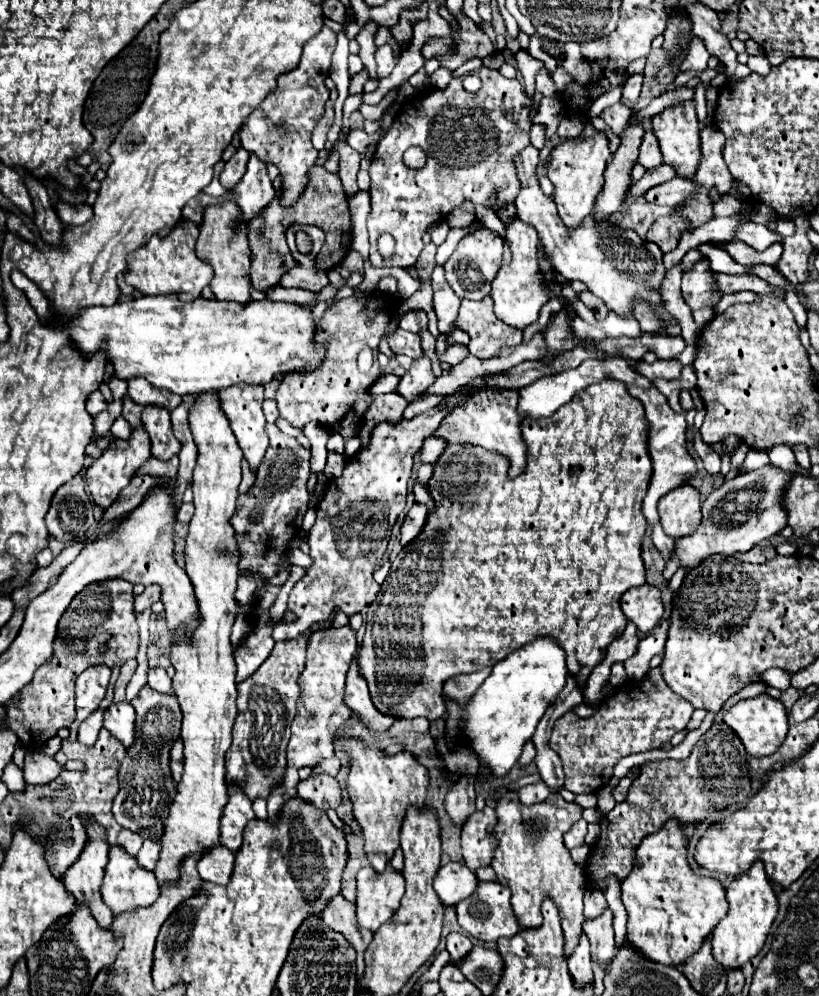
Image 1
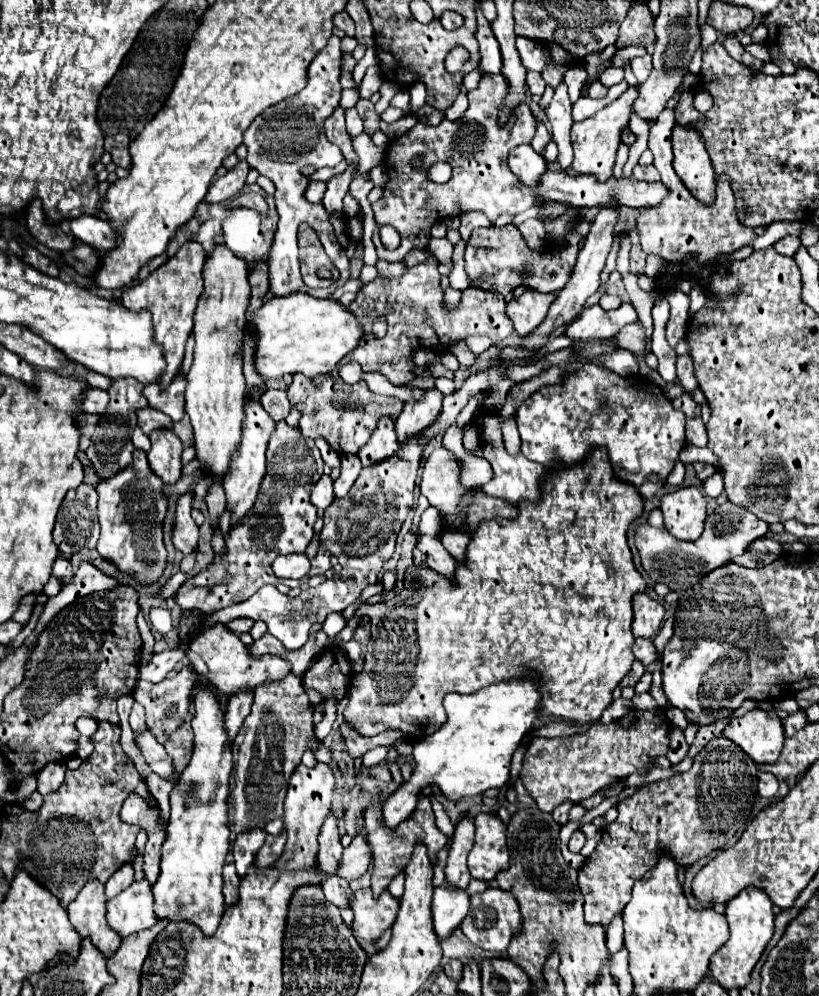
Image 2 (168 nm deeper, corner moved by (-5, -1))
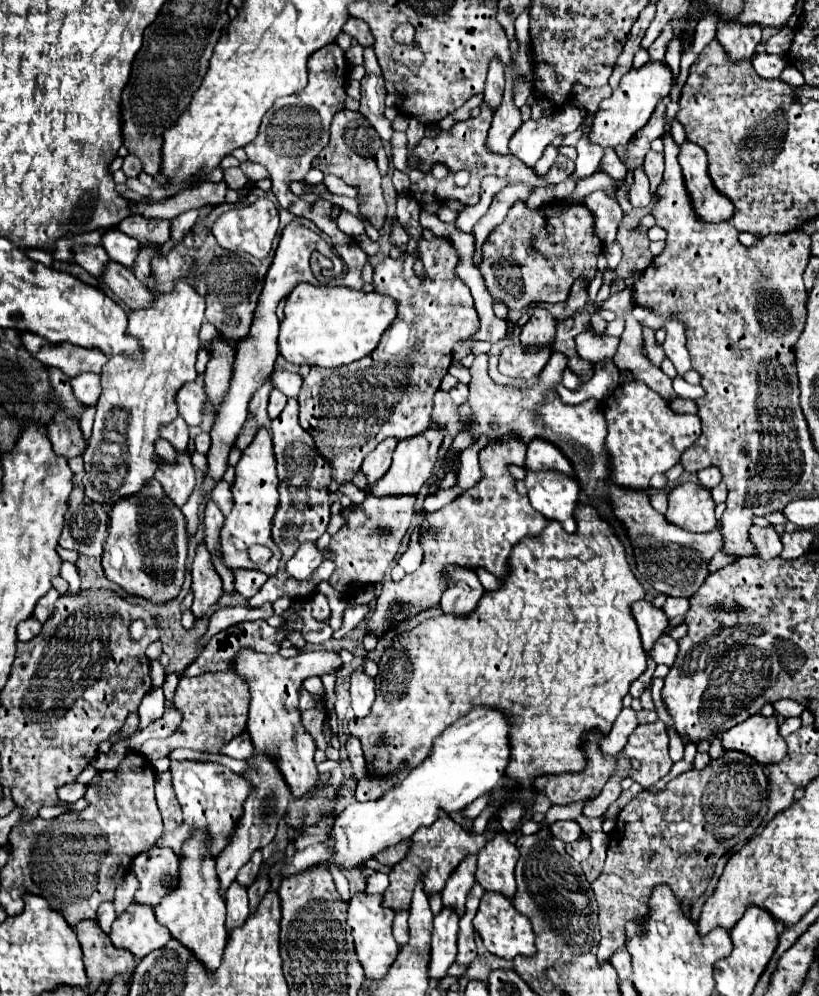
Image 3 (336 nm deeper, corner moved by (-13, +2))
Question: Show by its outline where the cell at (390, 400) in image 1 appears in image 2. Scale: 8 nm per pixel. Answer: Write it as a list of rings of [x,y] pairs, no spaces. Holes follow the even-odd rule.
[[[381,417],[381,421],[377,423],[377,429],[373,431],[373,437],[369,437],[369,441],[359,449],[357,457],[365,459],[369,457],[373,463],[395,455],[395,451],[399,449],[399,441],[397,441],[397,433],[395,433],[395,419],[393,417]]]

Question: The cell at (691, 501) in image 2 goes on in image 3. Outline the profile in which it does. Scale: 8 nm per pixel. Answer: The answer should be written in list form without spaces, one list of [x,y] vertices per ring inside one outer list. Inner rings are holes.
[[[679,484],[671,490],[669,494],[669,508],[665,512],[665,520],[671,524],[687,530],[687,532],[709,532],[715,530],[717,520],[715,520],[715,502],[711,500],[711,492],[705,490],[701,484]]]

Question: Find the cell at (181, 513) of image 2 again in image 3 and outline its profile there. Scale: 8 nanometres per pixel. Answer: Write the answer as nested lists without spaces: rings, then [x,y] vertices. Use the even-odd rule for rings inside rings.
[[[201,546],[197,550],[197,556],[193,560],[193,570],[191,570],[191,576],[193,576],[193,606],[191,606],[191,612],[195,616],[195,620],[203,618],[209,610],[209,606],[217,604],[221,594],[223,594],[223,588],[221,588],[221,578],[219,574],[215,572],[213,564],[209,562],[211,556],[207,552],[205,546]]]

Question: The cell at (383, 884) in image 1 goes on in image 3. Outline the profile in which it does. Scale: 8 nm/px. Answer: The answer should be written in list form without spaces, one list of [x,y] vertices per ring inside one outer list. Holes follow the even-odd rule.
[[[355,894],[355,898],[349,902],[349,914],[347,914],[347,924],[351,926],[351,934],[355,940],[355,950],[357,950],[357,960],[363,966],[365,978],[367,980],[381,980],[385,978],[389,966],[395,962],[399,954],[399,944],[395,942],[391,934],[391,922],[395,918],[395,912],[383,906],[383,896],[381,894]]]

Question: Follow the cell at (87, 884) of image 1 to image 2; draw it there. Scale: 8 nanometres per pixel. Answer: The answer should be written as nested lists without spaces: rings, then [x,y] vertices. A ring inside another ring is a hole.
[[[89,879],[75,901],[69,903],[69,919],[81,937],[91,937],[93,945],[111,957],[117,951],[121,939],[105,919],[105,885],[97,879]]]

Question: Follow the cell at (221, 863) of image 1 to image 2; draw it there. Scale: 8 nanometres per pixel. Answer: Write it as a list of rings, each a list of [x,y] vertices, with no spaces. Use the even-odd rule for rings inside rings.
[[[227,863],[223,867],[223,879],[225,879],[225,885],[223,885],[223,895],[225,895],[225,903],[231,905],[237,901],[237,887],[239,887],[239,881],[241,877],[237,877],[237,871],[233,869],[233,863]]]

